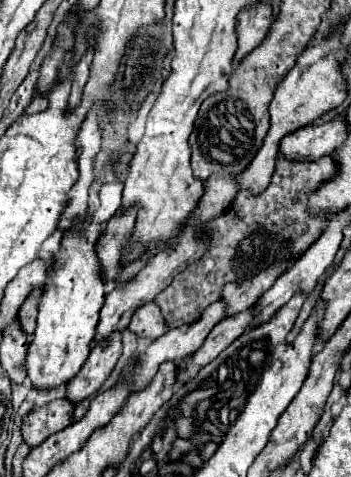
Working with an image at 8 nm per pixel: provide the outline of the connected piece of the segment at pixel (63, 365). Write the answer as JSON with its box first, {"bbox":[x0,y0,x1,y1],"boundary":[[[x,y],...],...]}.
{"bbox":[26,216,104,388],"boundary":[[[74,216],[74,220],[78,222],[72,222],[70,228],[62,230],[60,250],[54,252],[50,262],[48,278],[38,302],[38,326],[28,346],[26,372],[30,382],[38,388],[54,388],[76,376],[90,354],[98,312],[104,306],[102,266],[96,256],[102,224],[78,216]]]}

